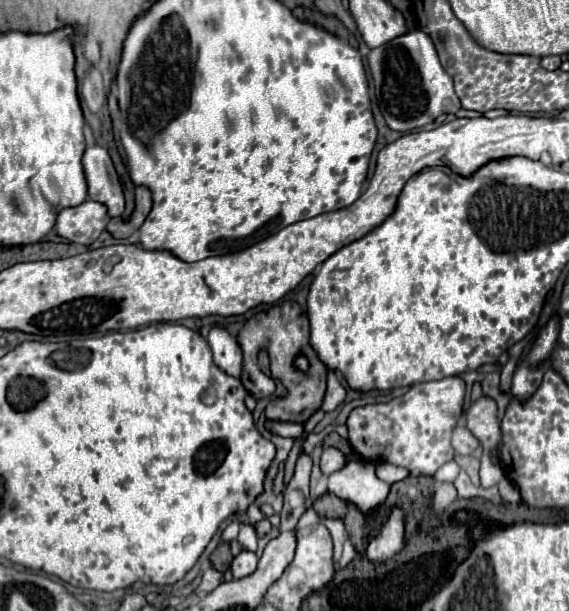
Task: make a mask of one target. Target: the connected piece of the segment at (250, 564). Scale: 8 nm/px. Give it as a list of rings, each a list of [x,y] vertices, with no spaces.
[[[242,549],[234,559],[232,559],[232,575],[236,579],[240,577],[246,577],[246,575],[252,575],[256,571],[256,565],[258,565],[258,557],[254,551],[248,551],[248,549]]]

